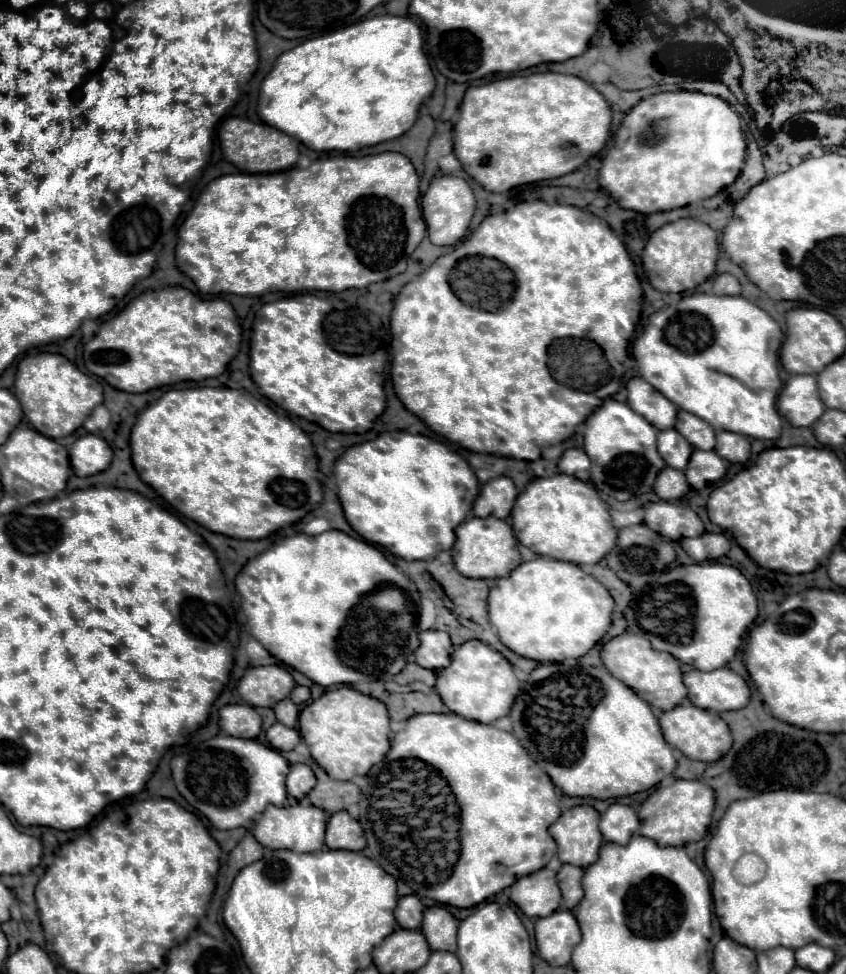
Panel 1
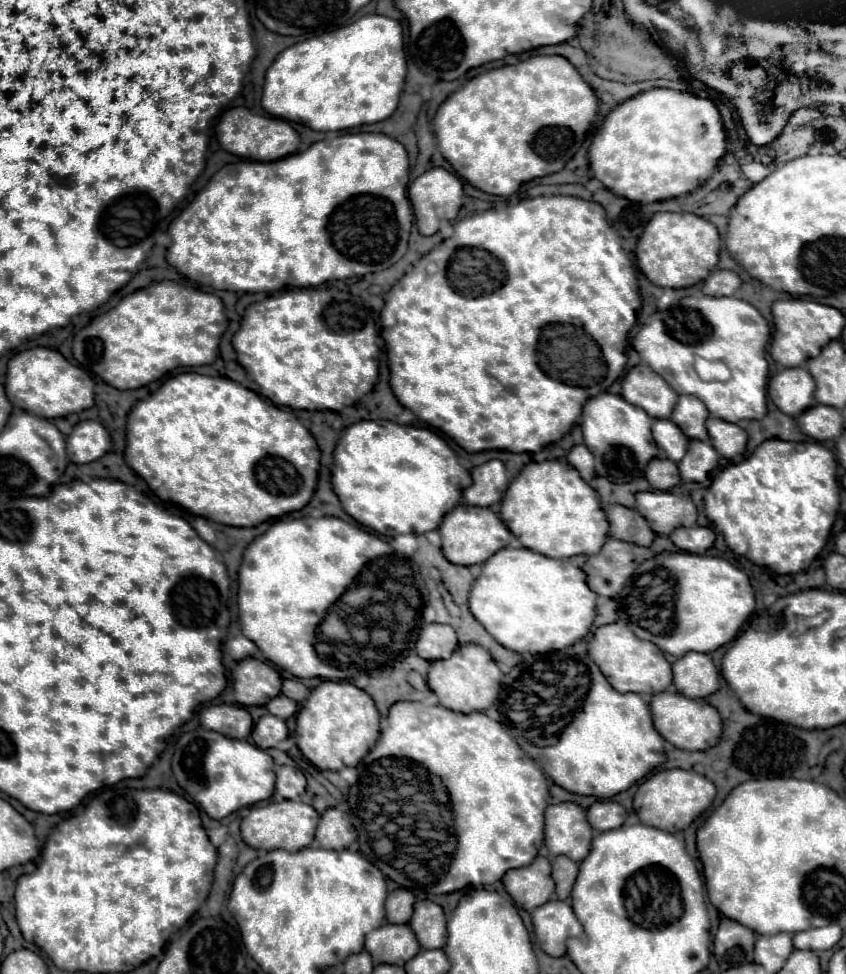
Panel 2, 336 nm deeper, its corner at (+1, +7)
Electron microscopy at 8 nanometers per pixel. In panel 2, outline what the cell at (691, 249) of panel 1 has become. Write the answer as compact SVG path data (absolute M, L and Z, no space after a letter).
M656 212L636 244L636 260L652 284L664 288L688 288L710 274L718 262L718 250L718 230L706 218L690 212Z

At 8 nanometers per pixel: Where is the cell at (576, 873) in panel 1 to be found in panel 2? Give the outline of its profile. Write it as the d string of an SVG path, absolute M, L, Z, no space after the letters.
M558 856L552 860L552 878L556 882L556 894L560 900L568 900L574 880L578 876L578 864L566 856Z

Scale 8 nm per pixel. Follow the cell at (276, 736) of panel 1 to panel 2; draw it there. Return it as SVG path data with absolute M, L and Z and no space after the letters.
M272 714L262 716L262 718L256 722L254 730L252 730L252 740L254 740L254 744L256 744L258 748L262 748L262 750L268 750L268 748L276 746L276 744L282 742L286 736L288 736L288 726L286 726L286 722L284 722L282 718L278 718L278 716L272 716Z

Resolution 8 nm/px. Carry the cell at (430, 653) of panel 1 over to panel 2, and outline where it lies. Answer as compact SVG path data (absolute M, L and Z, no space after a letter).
M424 624L420 630L420 638L416 642L416 652L424 660L440 660L450 658L450 654L458 648L456 632L448 624Z

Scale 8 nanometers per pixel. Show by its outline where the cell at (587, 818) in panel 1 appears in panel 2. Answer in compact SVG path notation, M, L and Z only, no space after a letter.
M562 802L546 808L544 844L552 856L564 854L574 862L580 862L590 852L590 840L592 830L578 804Z

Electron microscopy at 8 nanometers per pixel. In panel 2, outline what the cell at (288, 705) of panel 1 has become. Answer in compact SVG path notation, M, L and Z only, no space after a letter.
M276 696L274 700L270 700L268 704L266 704L266 710L270 712L270 714L274 714L274 716L278 716L278 718L290 718L290 716L294 716L296 714L296 710L298 710L298 706L296 706L296 702L294 700L290 700L290 698L286 698L286 696Z

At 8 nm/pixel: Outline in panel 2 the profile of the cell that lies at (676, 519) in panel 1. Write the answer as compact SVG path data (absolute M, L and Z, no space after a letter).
M638 492L636 510L642 512L656 534L670 534L678 526L696 522L696 506L686 494Z

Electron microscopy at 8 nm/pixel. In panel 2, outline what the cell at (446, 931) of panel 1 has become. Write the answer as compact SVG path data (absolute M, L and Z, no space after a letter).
M430 900L416 902L408 924L422 948L442 948L446 944L446 916L438 904Z

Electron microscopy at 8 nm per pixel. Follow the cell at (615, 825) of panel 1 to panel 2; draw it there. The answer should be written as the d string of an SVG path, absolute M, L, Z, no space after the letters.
M612 800L594 802L588 808L588 824L598 832L620 828L624 820L626 820L626 810L618 802L612 802Z

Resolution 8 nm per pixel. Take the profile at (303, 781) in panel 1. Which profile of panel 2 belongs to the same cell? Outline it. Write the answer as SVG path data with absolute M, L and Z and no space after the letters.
M278 766L276 768L276 792L282 798L296 800L306 790L306 778L298 768L292 766Z

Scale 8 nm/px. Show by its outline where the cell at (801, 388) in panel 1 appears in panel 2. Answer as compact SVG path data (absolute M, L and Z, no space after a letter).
M784 368L768 382L770 400L788 416L798 416L814 402L814 378L804 368Z

